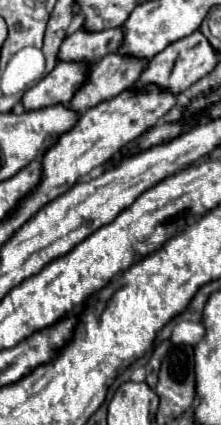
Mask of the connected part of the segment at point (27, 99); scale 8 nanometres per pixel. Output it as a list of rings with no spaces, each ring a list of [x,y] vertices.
[[[59,61],[51,73],[47,73],[37,85],[25,91],[21,99],[25,111],[35,111],[59,103],[67,105],[73,93],[81,87],[81,81],[85,81],[87,71],[89,65]]]

